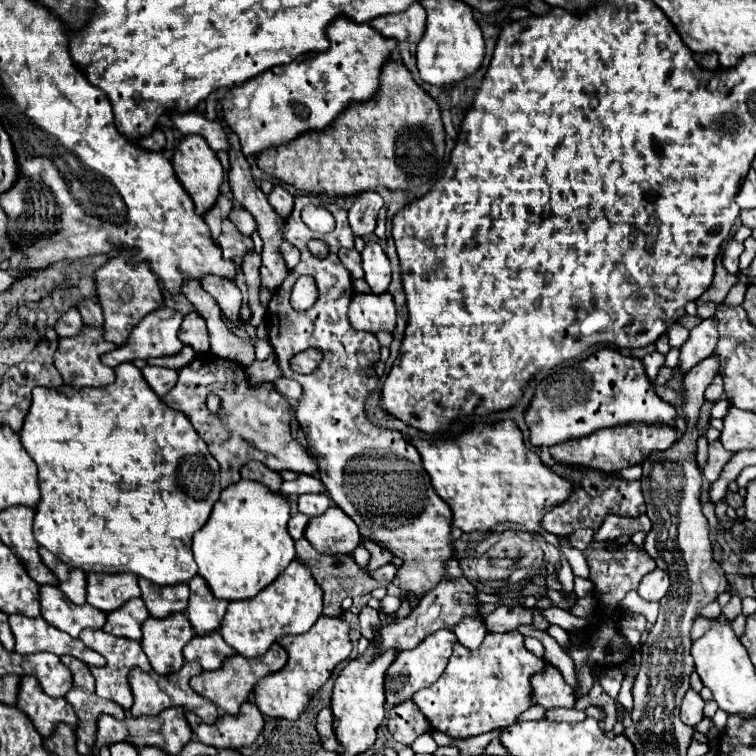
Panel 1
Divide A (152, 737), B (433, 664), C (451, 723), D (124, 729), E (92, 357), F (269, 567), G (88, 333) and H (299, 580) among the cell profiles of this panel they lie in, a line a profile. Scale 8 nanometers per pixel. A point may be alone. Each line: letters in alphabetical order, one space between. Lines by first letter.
A D
B
C
E G
F
H

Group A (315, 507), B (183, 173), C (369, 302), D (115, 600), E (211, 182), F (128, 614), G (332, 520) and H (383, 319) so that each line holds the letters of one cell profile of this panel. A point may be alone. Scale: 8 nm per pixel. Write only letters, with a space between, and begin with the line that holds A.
A
B E
C H
D
F
G

